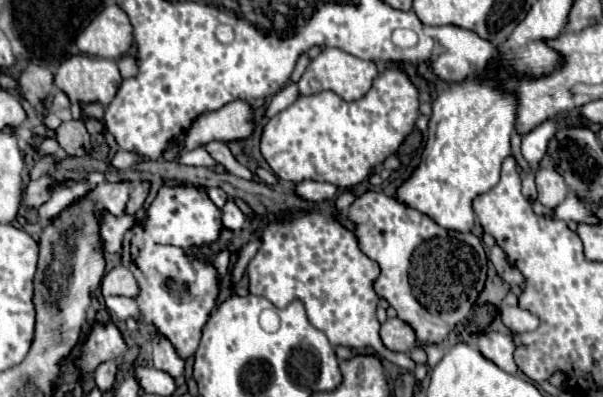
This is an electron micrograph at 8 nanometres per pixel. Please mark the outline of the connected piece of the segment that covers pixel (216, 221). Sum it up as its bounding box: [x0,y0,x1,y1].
[145,185,221,247]

